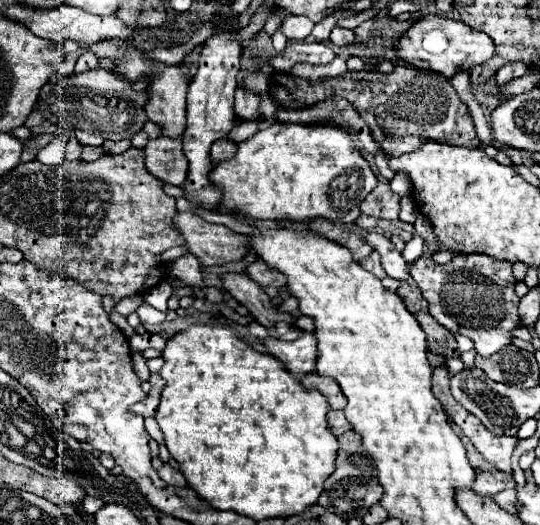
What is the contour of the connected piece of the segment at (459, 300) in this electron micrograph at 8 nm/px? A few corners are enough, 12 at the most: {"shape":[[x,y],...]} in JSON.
{"shape":[[507,261],[411,263],[429,311],[491,357],[519,327]]}

